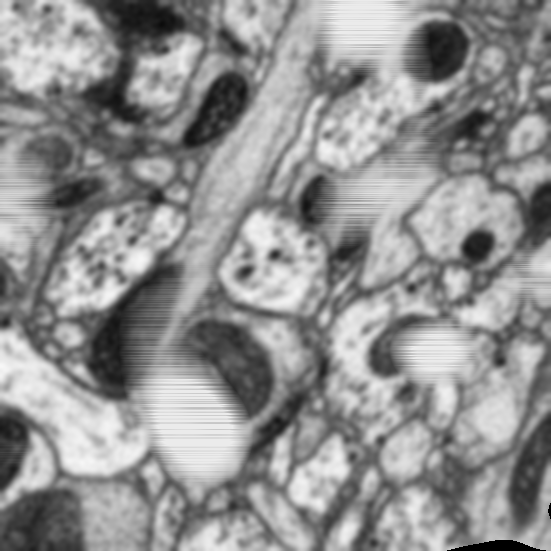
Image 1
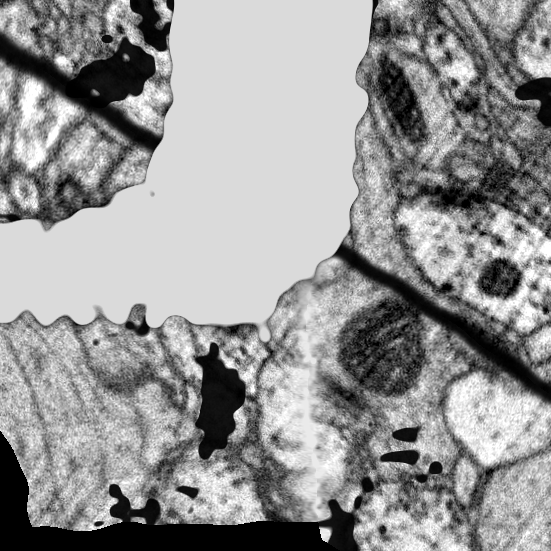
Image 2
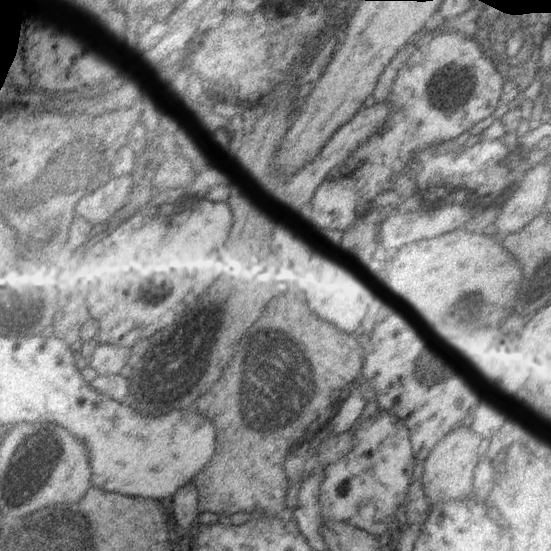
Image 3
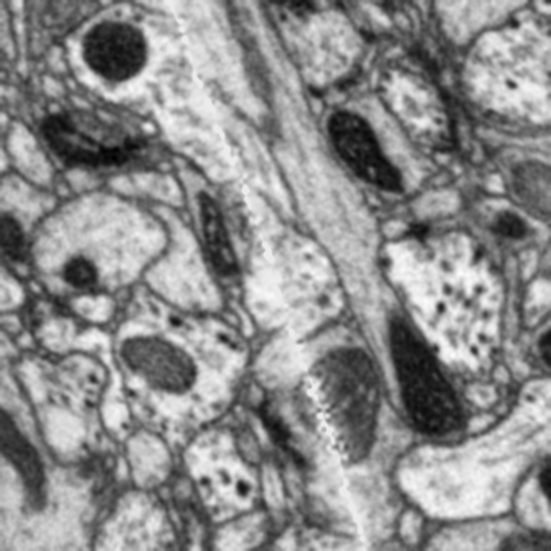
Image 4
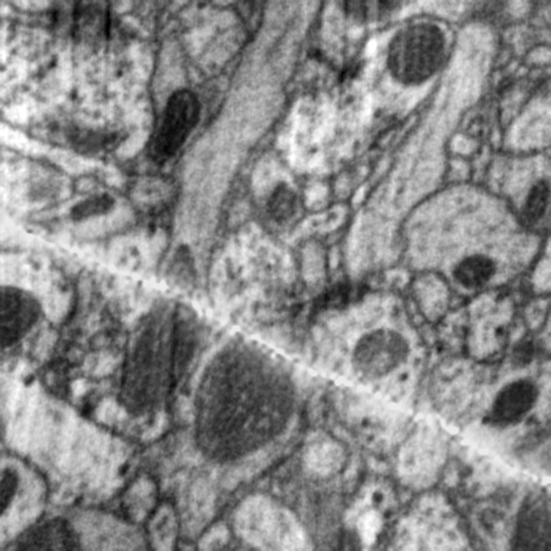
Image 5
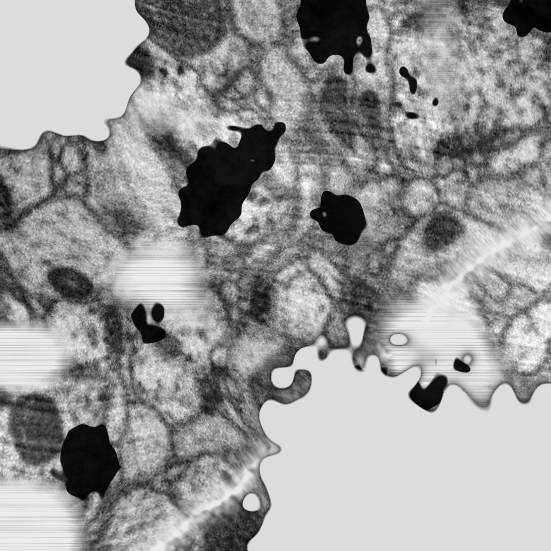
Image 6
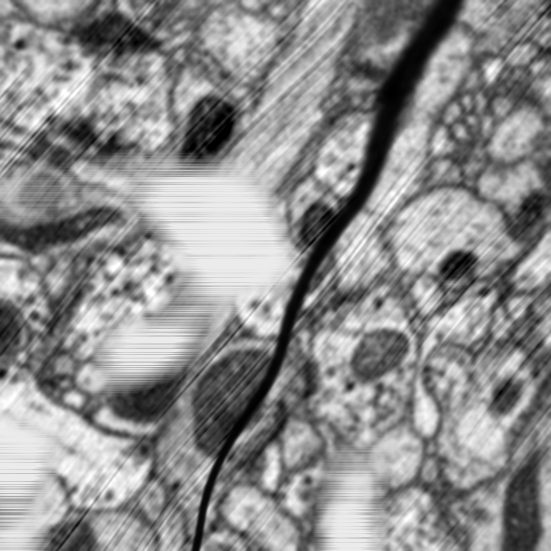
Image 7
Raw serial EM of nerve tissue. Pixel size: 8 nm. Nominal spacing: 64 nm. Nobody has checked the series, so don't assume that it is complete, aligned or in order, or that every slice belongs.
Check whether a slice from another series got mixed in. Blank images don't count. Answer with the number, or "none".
none

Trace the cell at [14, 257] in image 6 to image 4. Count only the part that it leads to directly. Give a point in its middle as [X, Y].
[92, 242]

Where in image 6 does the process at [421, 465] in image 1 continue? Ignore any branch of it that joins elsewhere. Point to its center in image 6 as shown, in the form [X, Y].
[147, 447]

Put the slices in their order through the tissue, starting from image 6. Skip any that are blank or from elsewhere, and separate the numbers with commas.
6, 5, 7, 1, 4, 3, 2

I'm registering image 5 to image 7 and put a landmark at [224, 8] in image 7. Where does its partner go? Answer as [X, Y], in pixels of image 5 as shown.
[195, 3]

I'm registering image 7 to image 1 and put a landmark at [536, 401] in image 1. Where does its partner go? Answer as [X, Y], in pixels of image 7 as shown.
[516, 414]

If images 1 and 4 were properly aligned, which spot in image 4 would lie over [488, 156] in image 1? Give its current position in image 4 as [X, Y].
[59, 173]

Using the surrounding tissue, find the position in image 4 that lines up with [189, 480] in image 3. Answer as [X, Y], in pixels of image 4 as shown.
[409, 510]

